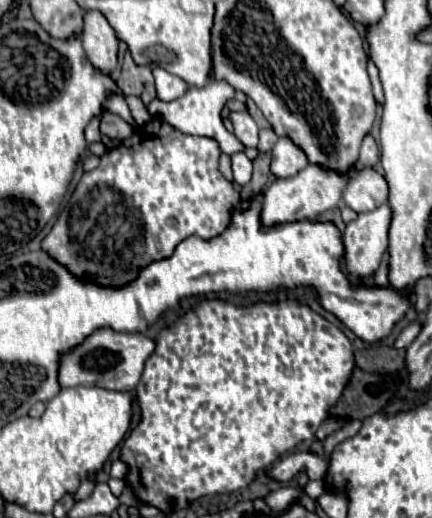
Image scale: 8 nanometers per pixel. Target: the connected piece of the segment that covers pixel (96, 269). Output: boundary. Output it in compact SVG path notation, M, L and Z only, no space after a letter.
M154 116L136 128L128 140L108 150L100 158L98 168L82 176L50 234L42 240L42 250L82 282L90 280L98 286L122 288L134 282L142 268L170 258L182 240L190 236L202 240L220 236L230 226L232 212L240 204L238 186L228 182L218 168L220 154L214 138L184 134Z

